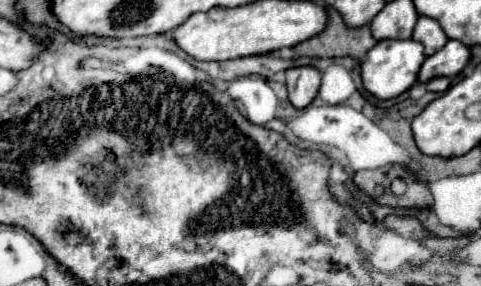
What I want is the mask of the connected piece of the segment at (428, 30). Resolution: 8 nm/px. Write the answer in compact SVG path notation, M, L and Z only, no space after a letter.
M418 17L418 23L414 27L414 35L412 35L414 41L420 41L424 45L424 53L426 57L430 57L432 53L440 51L446 43L448 43L448 37L446 33L440 29L440 25L436 21L432 21L430 17Z

